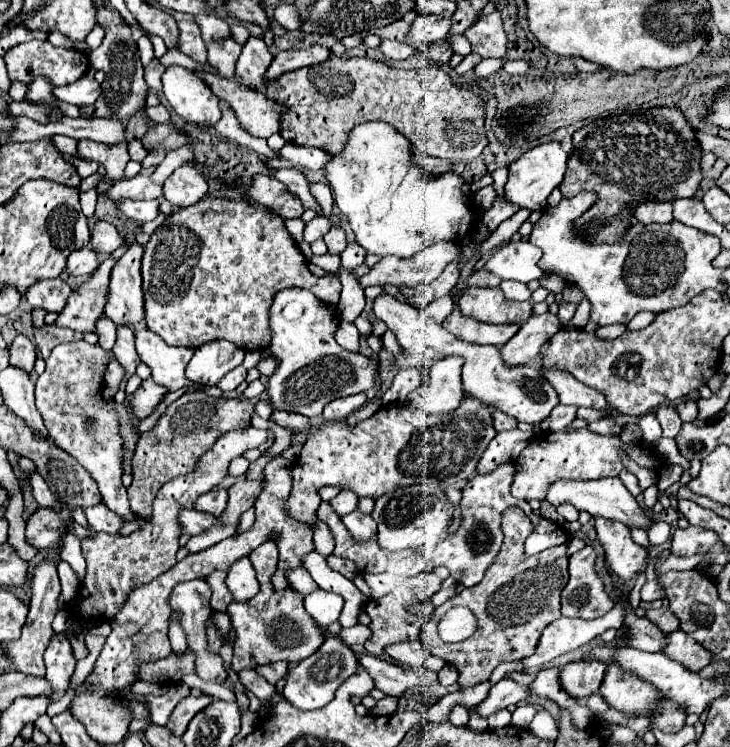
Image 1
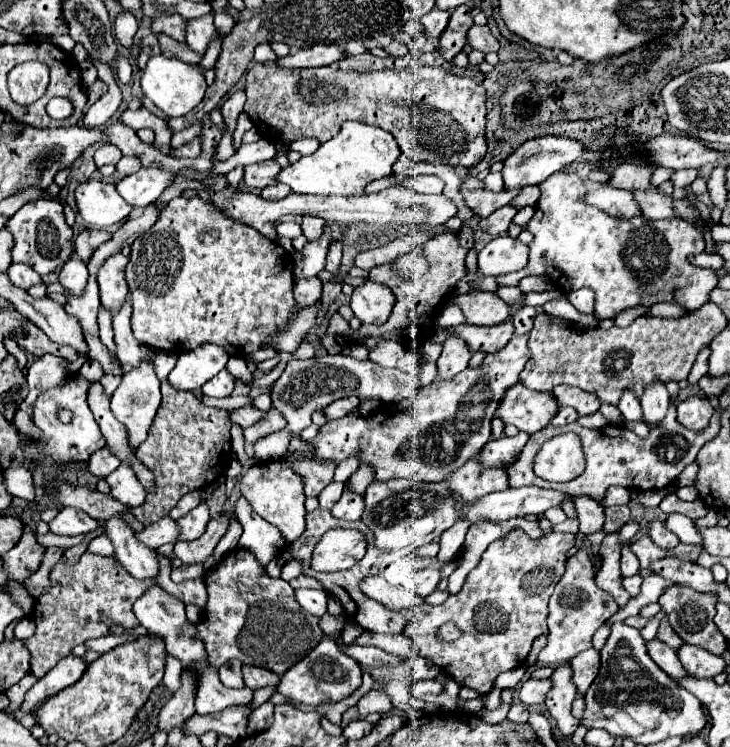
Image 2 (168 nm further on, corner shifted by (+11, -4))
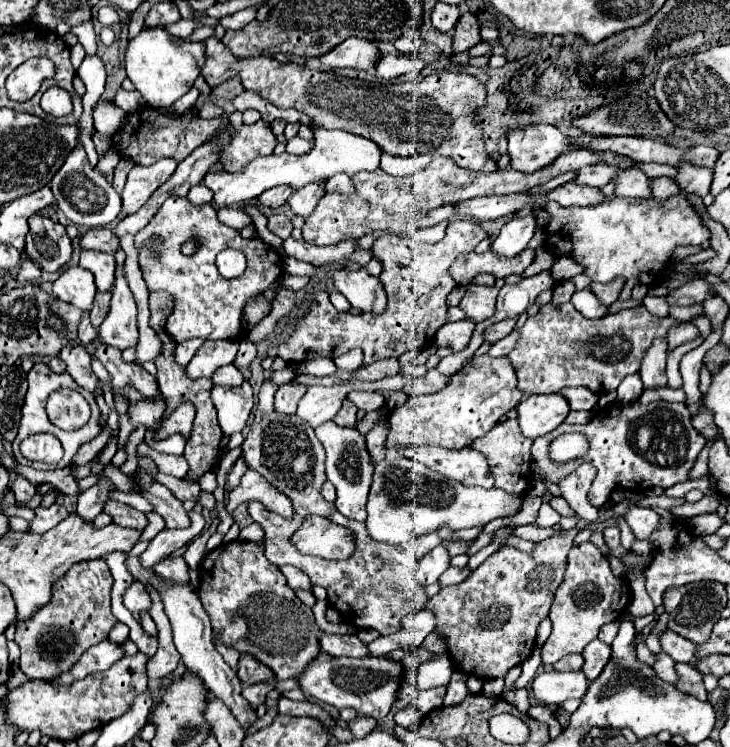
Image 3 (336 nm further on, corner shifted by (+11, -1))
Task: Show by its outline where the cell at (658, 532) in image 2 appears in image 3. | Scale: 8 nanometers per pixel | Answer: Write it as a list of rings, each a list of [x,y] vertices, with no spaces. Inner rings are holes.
[[[630,506],[630,510],[624,514],[632,534],[638,538],[638,540],[648,540],[650,532],[658,526],[658,520],[660,516],[650,510],[650,508],[640,508],[640,506]]]

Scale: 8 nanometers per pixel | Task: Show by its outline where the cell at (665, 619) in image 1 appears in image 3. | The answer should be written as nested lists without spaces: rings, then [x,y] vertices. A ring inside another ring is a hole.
[[[666,630],[664,636],[660,638],[662,642],[662,650],[672,656],[676,662],[684,662],[684,664],[692,664],[694,654],[696,654],[696,644],[692,644],[690,640],[682,638],[680,634]]]

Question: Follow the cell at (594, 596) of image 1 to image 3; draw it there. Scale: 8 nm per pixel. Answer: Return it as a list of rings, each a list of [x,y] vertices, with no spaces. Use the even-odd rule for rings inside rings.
[[[590,542],[576,544],[568,554],[568,568],[564,582],[556,590],[554,604],[550,608],[552,634],[542,646],[542,662],[554,664],[562,656],[582,652],[592,642],[600,628],[608,622],[618,620],[630,606],[630,586],[626,578],[614,576],[606,556]]]

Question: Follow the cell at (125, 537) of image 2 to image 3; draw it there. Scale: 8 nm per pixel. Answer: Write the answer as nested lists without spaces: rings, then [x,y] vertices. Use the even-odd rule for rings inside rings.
[[[128,556],[126,558],[126,566],[128,566],[128,570],[132,572],[132,576],[136,580],[146,578],[146,580],[150,580],[156,586],[156,590],[158,590],[158,594],[160,594],[160,598],[164,602],[164,612],[166,612],[166,616],[170,618],[170,624],[172,624],[174,646],[180,652],[184,666],[188,670],[196,672],[204,680],[208,690],[216,698],[224,700],[224,704],[228,704],[228,708],[232,710],[232,714],[240,722],[240,726],[244,730],[248,730],[258,720],[256,710],[248,708],[248,700],[244,700],[244,696],[242,696],[242,684],[240,684],[236,672],[232,668],[228,668],[228,664],[222,660],[222,656],[212,646],[212,626],[210,626],[208,614],[204,612],[204,608],[200,604],[200,598],[196,596],[196,588],[180,586],[180,584],[162,584],[160,578],[154,572],[148,572],[148,570],[144,570],[140,566],[140,558],[138,556]]]

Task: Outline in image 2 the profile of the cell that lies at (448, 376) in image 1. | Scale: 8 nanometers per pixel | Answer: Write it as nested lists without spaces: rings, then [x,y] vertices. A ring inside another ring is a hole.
[[[450,337],[446,343],[444,343],[444,351],[438,359],[438,375],[436,379],[444,381],[444,379],[452,379],[454,375],[458,375],[460,371],[464,371],[468,367],[468,361],[470,361],[472,353],[468,351],[466,343],[458,337]]]

